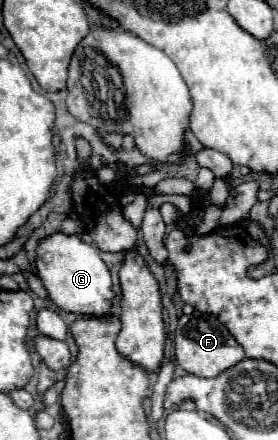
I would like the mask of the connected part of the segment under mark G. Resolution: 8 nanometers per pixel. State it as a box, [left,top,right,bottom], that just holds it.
[36,232,112,316]

